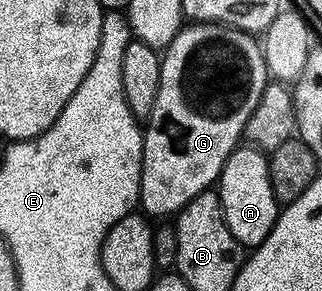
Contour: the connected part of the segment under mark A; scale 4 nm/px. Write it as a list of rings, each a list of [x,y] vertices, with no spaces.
[[[240,146],[225,162],[223,173],[217,181],[225,226],[229,226],[229,234],[233,234],[233,238],[237,238],[237,242],[241,242],[247,250],[254,250],[258,244],[265,242],[281,211],[281,205],[273,194],[267,162],[268,157],[260,149]]]

